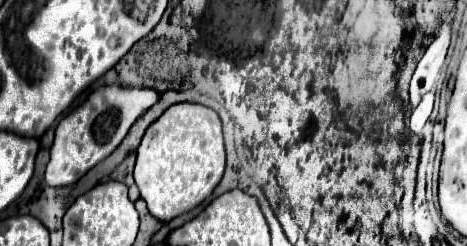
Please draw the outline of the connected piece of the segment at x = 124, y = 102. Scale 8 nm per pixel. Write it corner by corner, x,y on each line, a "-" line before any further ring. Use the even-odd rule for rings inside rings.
109,84
93,90
83,104
63,116
63,120
57,124
51,160
45,170
45,182
53,188
75,184
121,144
135,120
143,116
159,100
159,96
161,94
157,90
147,86

